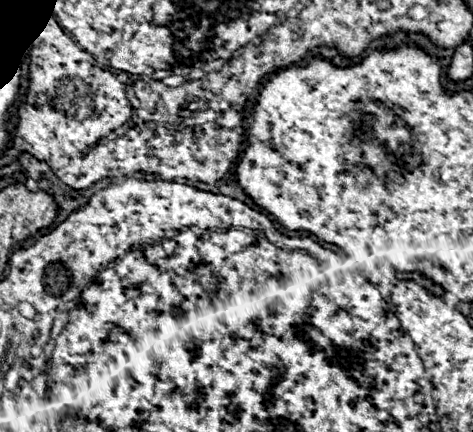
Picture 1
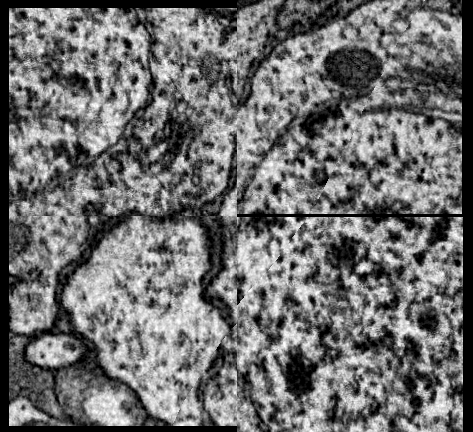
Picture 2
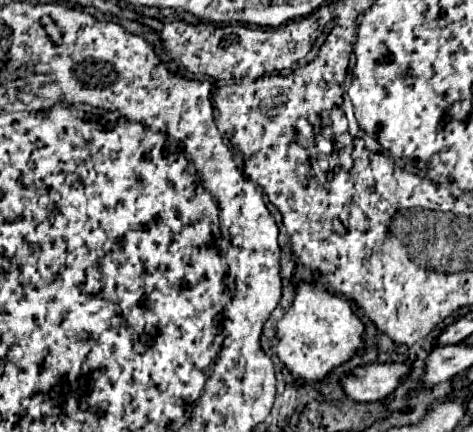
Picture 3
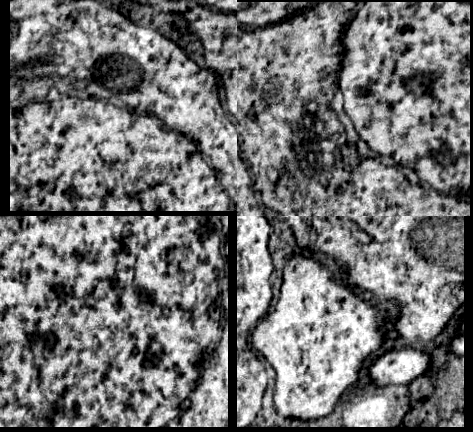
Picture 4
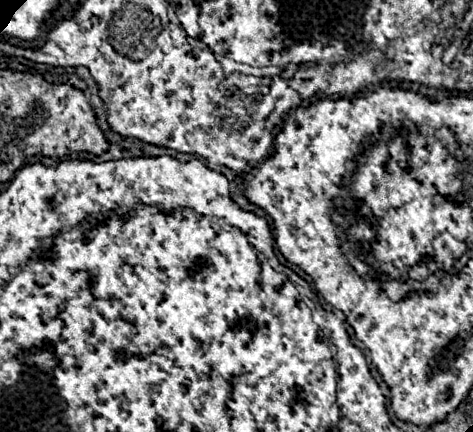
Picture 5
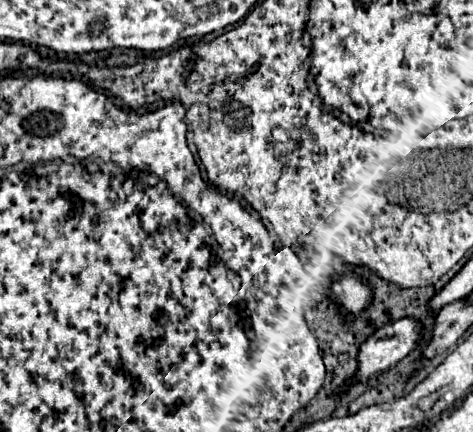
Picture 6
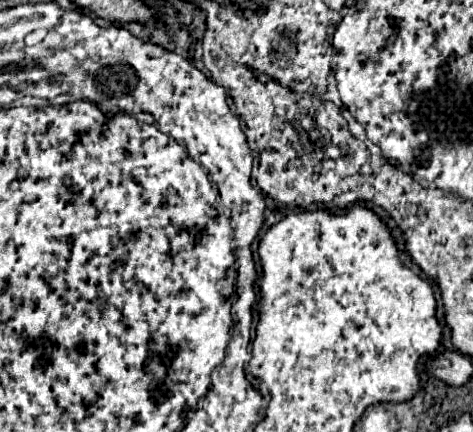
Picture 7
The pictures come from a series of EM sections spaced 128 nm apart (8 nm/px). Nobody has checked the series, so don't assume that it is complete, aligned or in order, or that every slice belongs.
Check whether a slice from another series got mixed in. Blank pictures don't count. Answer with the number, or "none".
none

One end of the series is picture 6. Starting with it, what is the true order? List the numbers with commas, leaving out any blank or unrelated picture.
6, 3, 4, 2, 7, 1, 5

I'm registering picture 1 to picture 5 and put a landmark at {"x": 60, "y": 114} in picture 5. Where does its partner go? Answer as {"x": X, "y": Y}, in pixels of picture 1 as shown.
{"x": 27, "y": 196}

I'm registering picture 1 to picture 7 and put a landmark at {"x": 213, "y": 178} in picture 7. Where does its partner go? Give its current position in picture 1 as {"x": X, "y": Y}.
{"x": 185, "y": 225}

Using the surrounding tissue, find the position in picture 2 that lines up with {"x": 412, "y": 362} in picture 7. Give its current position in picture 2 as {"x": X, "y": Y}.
{"x": 74, "y": 345}

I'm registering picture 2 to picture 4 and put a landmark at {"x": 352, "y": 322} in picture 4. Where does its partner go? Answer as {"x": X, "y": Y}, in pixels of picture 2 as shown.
{"x": 125, "y": 310}

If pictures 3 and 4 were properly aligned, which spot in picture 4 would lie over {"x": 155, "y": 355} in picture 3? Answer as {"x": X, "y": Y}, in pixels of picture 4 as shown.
{"x": 146, "y": 349}

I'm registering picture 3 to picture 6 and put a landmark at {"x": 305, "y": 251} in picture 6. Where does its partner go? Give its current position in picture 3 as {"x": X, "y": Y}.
{"x": 289, "y": 266}

